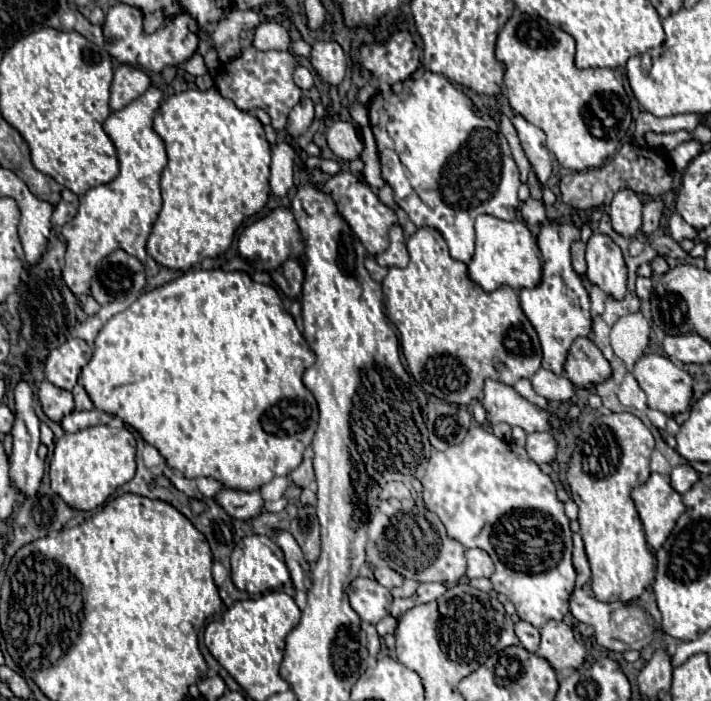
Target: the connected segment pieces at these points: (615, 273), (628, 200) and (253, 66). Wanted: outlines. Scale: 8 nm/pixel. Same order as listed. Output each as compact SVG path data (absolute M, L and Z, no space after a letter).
M594 233L586 249L586 279L598 285L608 297L624 299L626 295L626 265L620 247L602 233Z
M622 189L610 203L610 221L616 233L634 237L642 227L642 201L632 189Z
M254 47L244 49L242 55L226 65L220 65L216 75L218 91L230 99L238 109L262 107L270 115L270 123L277 132L285 129L288 114L298 103L298 85L292 81L296 59L288 51L258 51Z

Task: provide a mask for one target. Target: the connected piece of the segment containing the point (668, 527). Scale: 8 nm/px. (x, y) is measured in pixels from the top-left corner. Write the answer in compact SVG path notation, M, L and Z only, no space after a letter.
M652 473L648 483L632 491L632 499L640 513L646 541L654 551L658 551L674 529L676 519L686 509L682 497L678 491L672 489L668 475Z

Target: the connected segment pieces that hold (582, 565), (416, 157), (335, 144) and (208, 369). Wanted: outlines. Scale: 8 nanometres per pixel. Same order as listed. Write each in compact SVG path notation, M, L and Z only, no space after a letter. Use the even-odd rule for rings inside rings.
M573 533L572 541L572 560L574 569L576 569L576 573L578 573L576 587L586 587L586 585L588 585L588 581L590 581L590 565L588 565L586 553L584 553L584 543L582 543L580 533Z
M406 31L394 33L382 45L364 45L360 49L360 63L372 73L372 81L378 87L378 94L370 103L370 125L378 143L382 177L394 189L394 201L408 213L410 219L414 219L418 227L432 225L432 221L440 223L442 217L442 235L448 243L450 255L458 261L470 263L474 255L474 219L478 215L486 213L504 221L514 221L518 217L520 173L512 159L506 137L500 133L498 123L488 113L480 115L470 97L464 91L458 91L444 75L426 71L420 79L410 79L420 61L418 49ZM396 81L404 83L404 91L400 95L392 93L392 85Z
M336 121L328 129L326 139L328 139L328 147L332 149L332 153L342 161L358 159L358 155L362 151L362 141L358 137L358 131L348 121Z
M216 267L210 271L204 271L204 269L188 271L180 275L178 279L140 295L132 303L132 307L108 319L94 341L92 359L82 367L80 381L96 409L116 415L124 423L134 427L148 445L160 451L168 467L178 469L188 479L212 477L218 483L222 483L222 487L226 489L256 491L258 487L270 483L276 475L288 475L292 469L296 469L298 463L302 461L304 449L312 443L312 437L318 425L318 405L316 405L314 395L302 383L302 373L312 363L314 363L314 353L310 351L306 339L298 331L292 315L284 309L282 299L276 293L276 289L254 281L246 271L224 271Z

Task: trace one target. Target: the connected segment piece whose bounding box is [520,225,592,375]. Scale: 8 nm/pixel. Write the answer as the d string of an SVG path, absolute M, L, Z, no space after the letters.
M544 225L538 235L538 247L544 259L542 283L536 289L520 291L522 309L534 325L542 345L544 367L556 375L564 373L564 363L574 339L586 337L592 329L588 291L570 265L570 243L574 243L574 239L580 239L580 231L574 225Z

